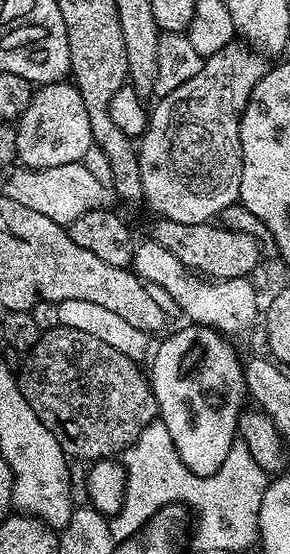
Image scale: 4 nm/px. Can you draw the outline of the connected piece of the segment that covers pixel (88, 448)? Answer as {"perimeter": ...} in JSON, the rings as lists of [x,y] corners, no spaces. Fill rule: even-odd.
{"perimeter":[[[54,325],[40,334],[24,359],[27,360],[24,361],[23,368],[18,368],[17,371],[20,391],[24,394],[25,401],[29,401],[29,409],[37,413],[45,429],[57,437],[61,449],[69,457],[75,458],[76,455],[79,459],[96,461],[116,456],[136,443],[142,430],[157,419],[158,403],[144,368],[142,371],[136,360],[118,352],[112,345],[99,341],[97,337],[78,329]]]}

